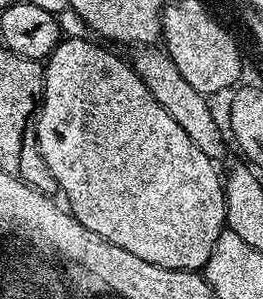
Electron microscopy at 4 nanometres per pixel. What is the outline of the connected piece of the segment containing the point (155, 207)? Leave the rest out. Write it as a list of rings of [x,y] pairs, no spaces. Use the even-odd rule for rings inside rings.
[[[63,38],[57,45],[50,58],[45,60],[44,70],[46,84],[42,90],[42,102],[36,116],[38,121],[38,148],[52,173],[58,182],[58,191],[66,194],[68,210],[84,229],[92,229],[92,233],[100,233],[104,241],[112,241],[112,245],[120,245],[120,249],[128,249],[135,257],[143,261],[152,261],[152,265],[160,265],[164,269],[176,269],[177,271],[201,272],[205,268],[208,257],[212,257],[212,249],[216,249],[216,241],[221,237],[226,227],[226,188],[223,176],[218,175],[215,160],[209,159],[204,152],[196,149],[192,137],[172,121],[172,116],[148,93],[144,81],[134,71],[129,62],[126,63],[118,55],[113,55],[101,42],[90,39]]]

